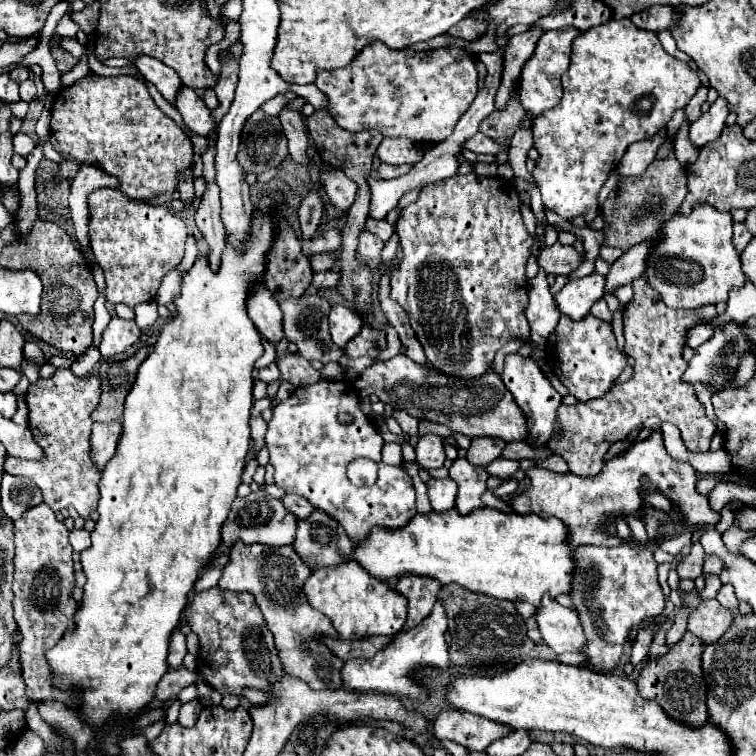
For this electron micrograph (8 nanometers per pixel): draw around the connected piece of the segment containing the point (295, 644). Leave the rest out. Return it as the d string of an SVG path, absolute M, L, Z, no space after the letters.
M238 541L232 549L228 565L224 567L218 587L226 591L244 589L256 597L256 603L260 605L264 619L268 621L268 629L272 629L274 633L274 643L276 649L280 649L280 659L288 675L302 679L312 689L340 689L340 671L344 663L338 657L332 657L332 653L328 653L328 649L324 649L324 645L316 641L320 633L332 633L334 637L336 633L332 631L328 617L308 605L302 591L302 585L310 573L312 569L298 557L292 547L272 549L266 545L244 545Z

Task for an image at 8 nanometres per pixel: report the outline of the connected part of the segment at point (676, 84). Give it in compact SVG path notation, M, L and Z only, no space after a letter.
M612 19L598 25L572 41L570 69L562 75L564 95L560 103L540 113L532 123L534 147L540 153L536 167L530 173L542 191L544 207L564 219L578 215L586 217L586 225L598 215L598 193L608 175L618 167L624 151L636 143L654 137L672 119L676 109L684 109L700 85L698 75L684 63L670 57L656 33L638 29L630 19Z

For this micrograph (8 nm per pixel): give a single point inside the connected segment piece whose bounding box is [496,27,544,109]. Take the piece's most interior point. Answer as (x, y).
(521, 46)

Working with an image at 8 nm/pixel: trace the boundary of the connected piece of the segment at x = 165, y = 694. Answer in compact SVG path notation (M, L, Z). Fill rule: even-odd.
M170 669L170 673L166 673L158 685L158 699L168 703L170 699L174 699L184 687L194 685L198 679L198 673L192 673L188 669Z

